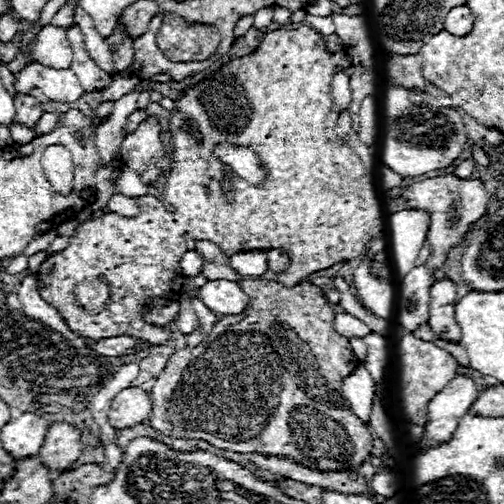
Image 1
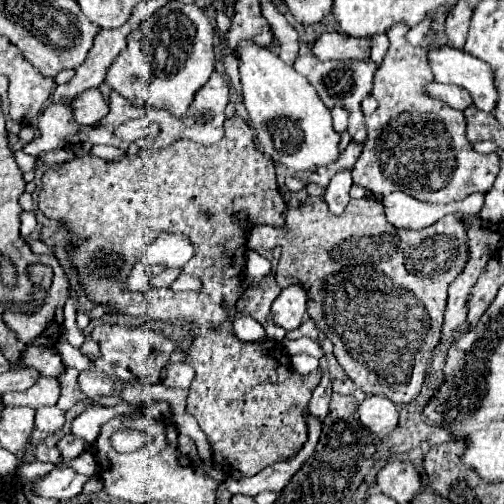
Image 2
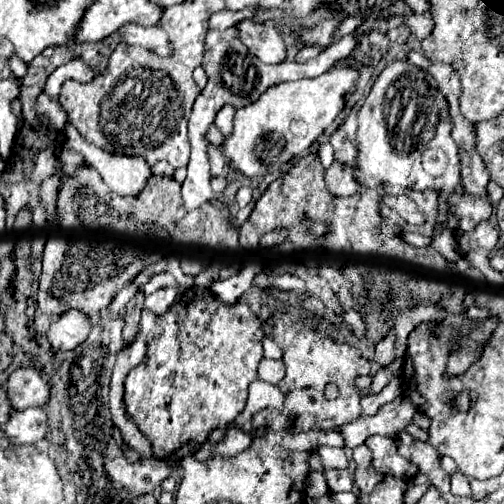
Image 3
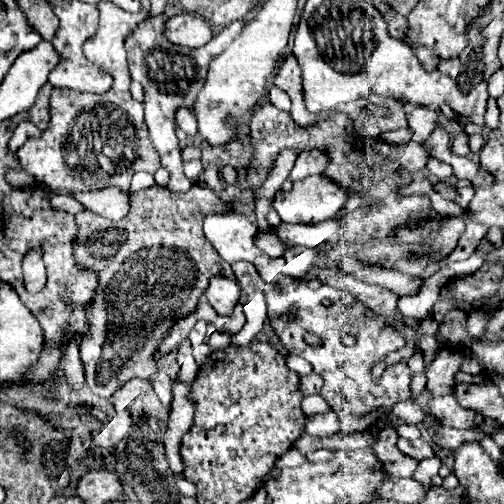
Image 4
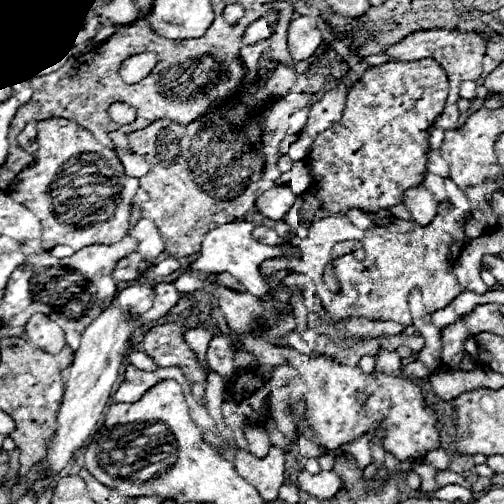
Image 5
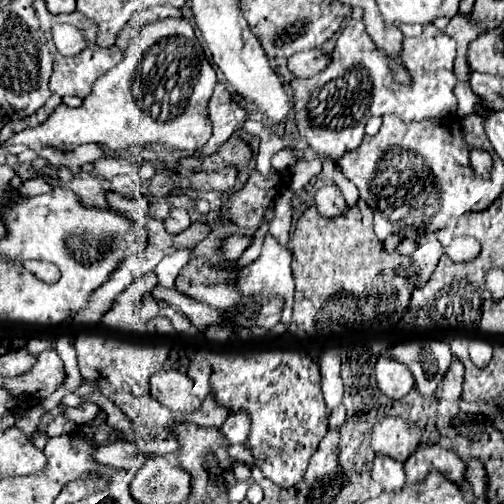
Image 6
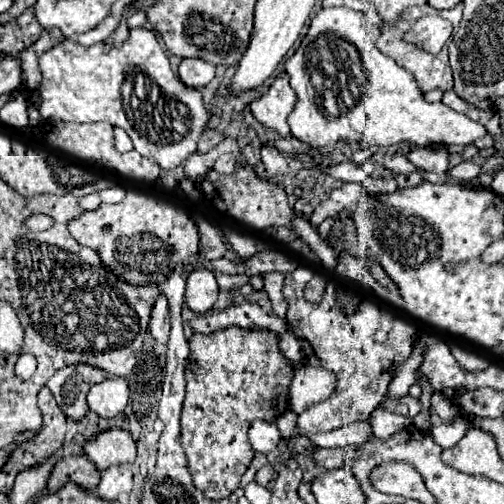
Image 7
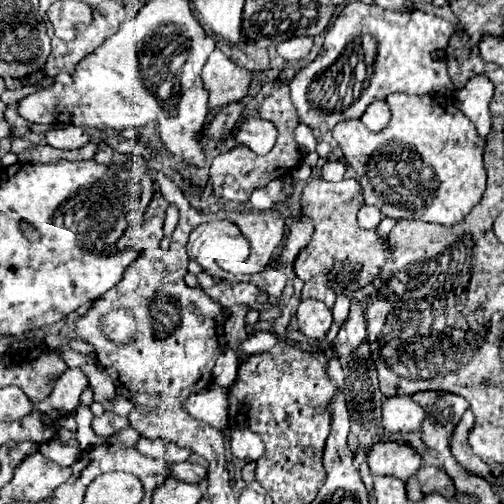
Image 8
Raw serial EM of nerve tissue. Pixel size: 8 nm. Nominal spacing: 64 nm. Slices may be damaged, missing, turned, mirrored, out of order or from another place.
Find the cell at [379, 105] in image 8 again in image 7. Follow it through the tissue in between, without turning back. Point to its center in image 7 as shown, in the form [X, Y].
[121, 143]

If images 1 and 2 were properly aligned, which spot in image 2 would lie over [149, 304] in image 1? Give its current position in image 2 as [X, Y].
[280, 380]

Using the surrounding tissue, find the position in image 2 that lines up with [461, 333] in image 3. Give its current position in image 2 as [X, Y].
[20, 261]

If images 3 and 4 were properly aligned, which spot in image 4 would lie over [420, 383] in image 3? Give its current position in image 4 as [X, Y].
[454, 336]

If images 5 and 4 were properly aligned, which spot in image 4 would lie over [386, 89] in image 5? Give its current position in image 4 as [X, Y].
[201, 461]

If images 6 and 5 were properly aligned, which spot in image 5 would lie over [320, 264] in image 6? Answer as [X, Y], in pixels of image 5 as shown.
[194, 218]

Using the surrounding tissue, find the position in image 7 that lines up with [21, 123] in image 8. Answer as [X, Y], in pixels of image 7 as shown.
[476, 141]

